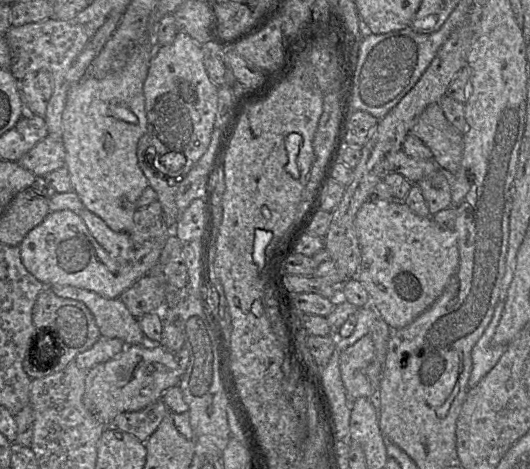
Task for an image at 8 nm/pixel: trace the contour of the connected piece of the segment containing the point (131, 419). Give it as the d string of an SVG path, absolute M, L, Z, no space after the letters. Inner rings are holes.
M158 399L141 410L117 414L113 419L112 426L145 442L157 429L168 411L165 403Z

